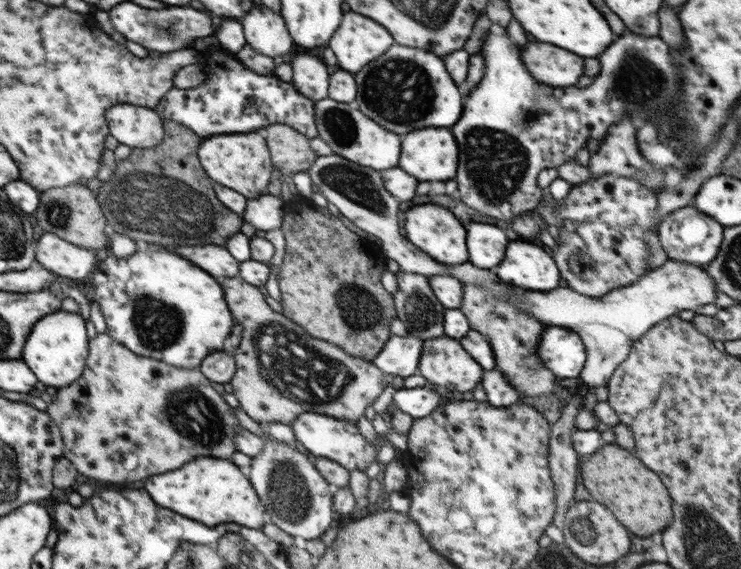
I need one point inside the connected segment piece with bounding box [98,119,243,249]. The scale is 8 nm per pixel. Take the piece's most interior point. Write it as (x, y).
(178, 207)

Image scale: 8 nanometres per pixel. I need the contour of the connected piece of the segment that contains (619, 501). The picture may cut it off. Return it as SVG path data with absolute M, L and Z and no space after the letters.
M615 443L604 445L582 464L584 486L592 498L606 504L614 516L636 536L652 536L672 522L672 502L660 478L650 472L638 456Z

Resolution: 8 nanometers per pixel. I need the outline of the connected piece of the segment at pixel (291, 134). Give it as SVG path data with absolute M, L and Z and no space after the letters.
M274 124L263 133L272 165L282 173L308 172L318 158L310 149L310 140L284 124Z

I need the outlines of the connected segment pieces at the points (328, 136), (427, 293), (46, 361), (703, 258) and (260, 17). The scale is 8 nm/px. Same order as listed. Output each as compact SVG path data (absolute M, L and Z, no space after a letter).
M327 97L315 102L314 115L318 137L330 146L334 155L346 158L359 166L372 168L374 171L382 172L398 167L400 136L388 132L386 128L366 117L358 108Z
M400 269L396 273L396 278L398 278L399 289L393 295L393 301L395 302L397 317L404 321L404 325L406 325L409 332L418 332L419 335L428 327L436 324L436 314L440 312L440 316L442 316L442 310L446 308L442 308L440 301L436 300L436 295L432 294L432 287L430 287L430 281L428 281L427 276Z
M62 311L53 312L42 318L33 328L34 336L30 336L30 344L26 344L26 364L38 372L38 380L42 384L56 389L68 387L81 379L88 358L88 336L86 322L80 313Z
M691 205L666 215L660 222L657 238L668 259L705 267L716 258L723 242L723 233L722 224Z
M266 5L252 7L241 20L244 38L256 52L266 56L286 54L294 46L293 38L286 28L281 13Z

